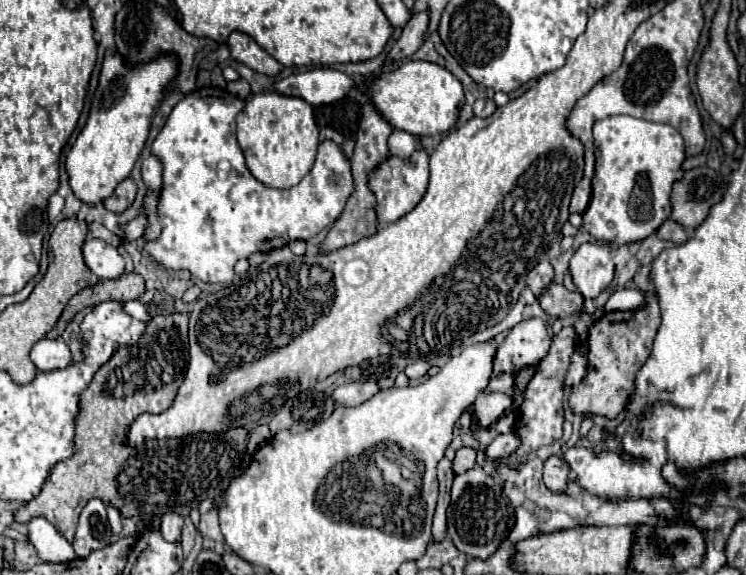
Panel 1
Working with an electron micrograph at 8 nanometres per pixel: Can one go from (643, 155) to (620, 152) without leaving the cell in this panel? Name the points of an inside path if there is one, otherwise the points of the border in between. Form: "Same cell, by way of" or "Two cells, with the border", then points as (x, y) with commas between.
Same cell, by way of (633, 148)

